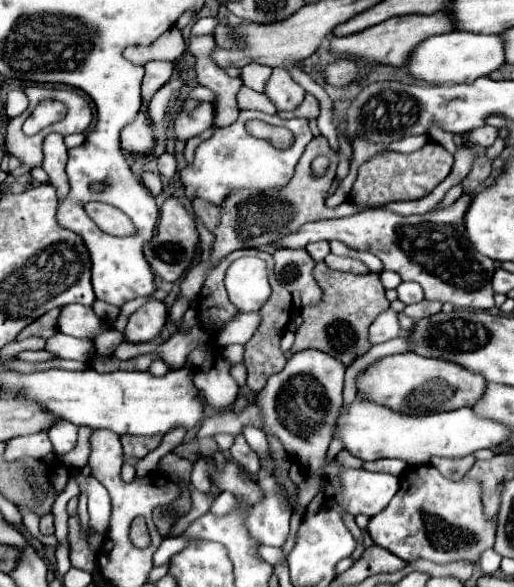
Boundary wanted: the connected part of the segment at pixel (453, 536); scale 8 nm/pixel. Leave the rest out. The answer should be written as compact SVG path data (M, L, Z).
M431 464L407 468L401 474L401 488L389 506L369 520L373 542L387 548L405 562L425 558L431 562L477 562L481 552L493 546L495 522L485 520L481 506L481 488L471 478L459 482L445 478Z

